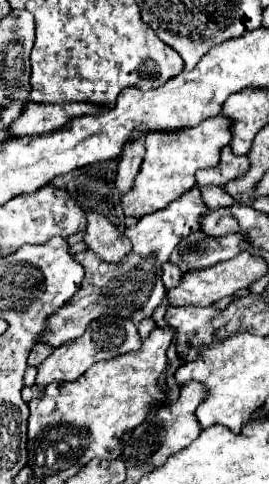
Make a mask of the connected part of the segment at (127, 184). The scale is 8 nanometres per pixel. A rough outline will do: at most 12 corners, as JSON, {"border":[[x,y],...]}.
{"border":[[145,137],[123,147],[115,185],[131,189],[145,153]]}

